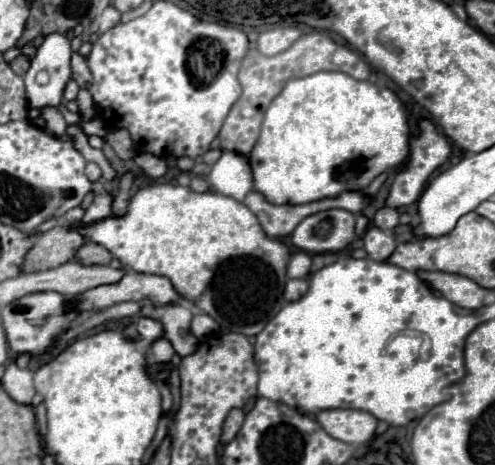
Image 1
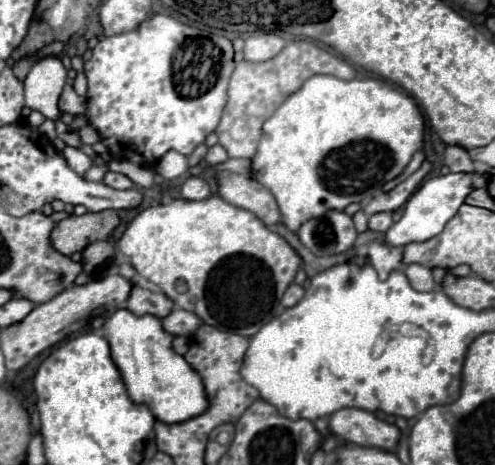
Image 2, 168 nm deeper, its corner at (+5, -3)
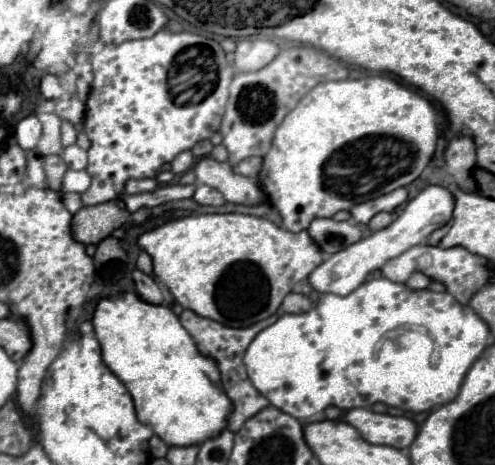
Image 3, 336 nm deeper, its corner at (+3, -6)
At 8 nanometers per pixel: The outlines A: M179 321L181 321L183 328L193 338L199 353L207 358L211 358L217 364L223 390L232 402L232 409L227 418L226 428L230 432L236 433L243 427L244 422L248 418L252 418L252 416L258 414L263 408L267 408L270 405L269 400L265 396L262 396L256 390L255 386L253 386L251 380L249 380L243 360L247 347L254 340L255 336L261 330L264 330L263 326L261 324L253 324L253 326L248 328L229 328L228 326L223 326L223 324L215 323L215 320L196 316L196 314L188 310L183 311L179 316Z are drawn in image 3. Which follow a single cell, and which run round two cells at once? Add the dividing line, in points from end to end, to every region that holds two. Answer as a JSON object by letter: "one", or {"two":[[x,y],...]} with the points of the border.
{"A":"one"}

